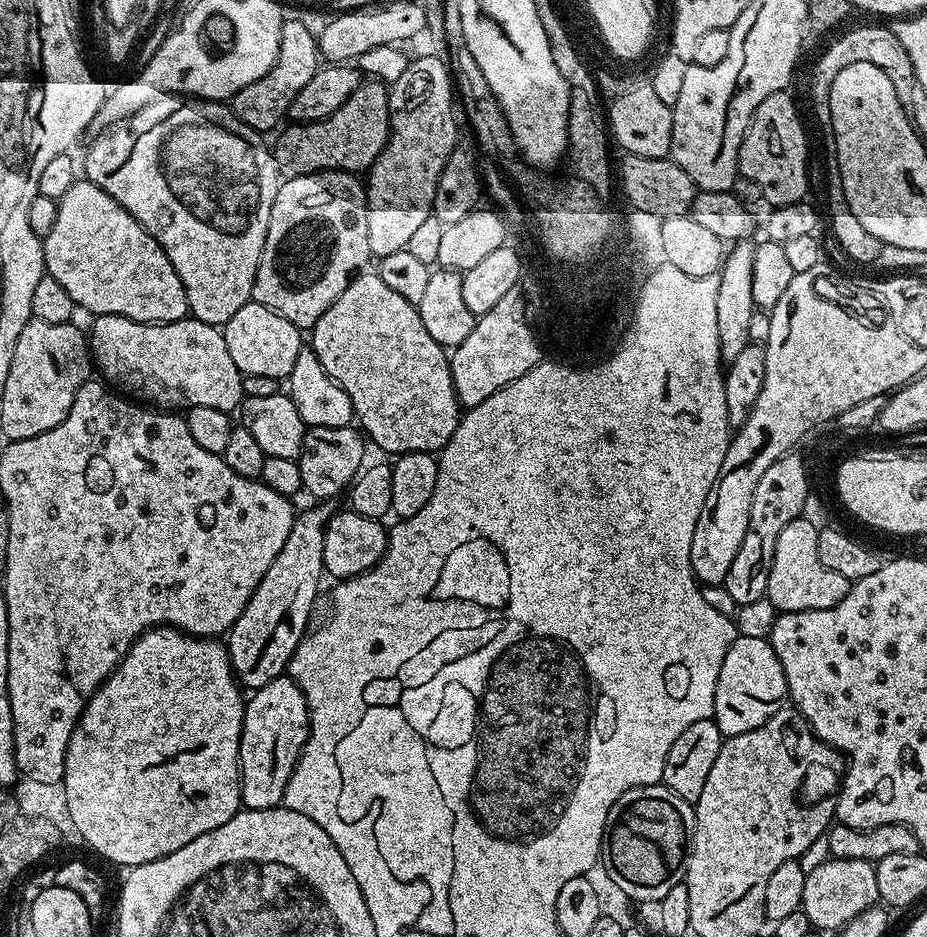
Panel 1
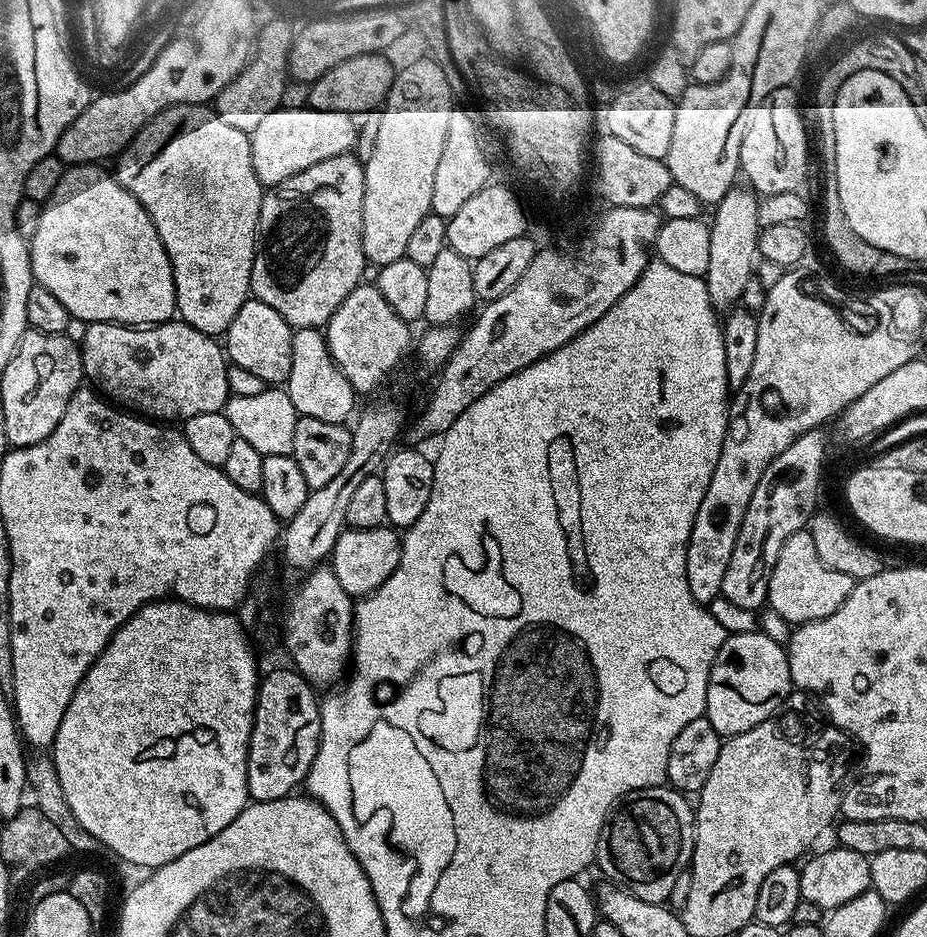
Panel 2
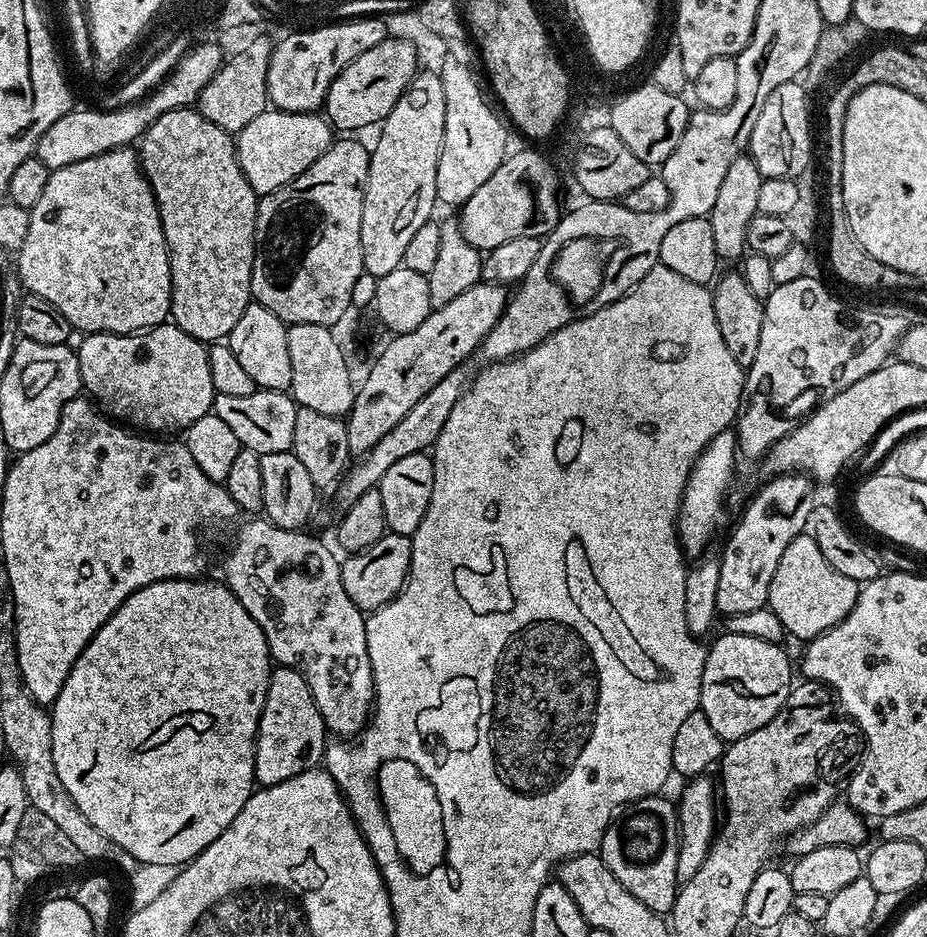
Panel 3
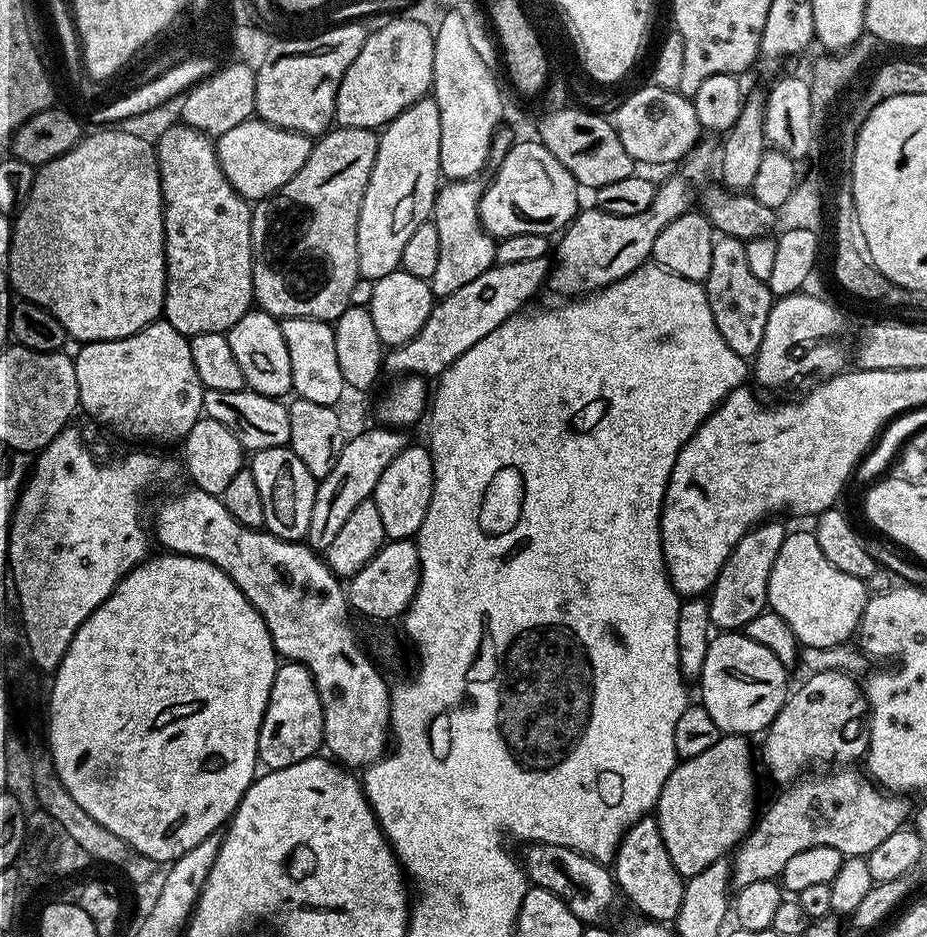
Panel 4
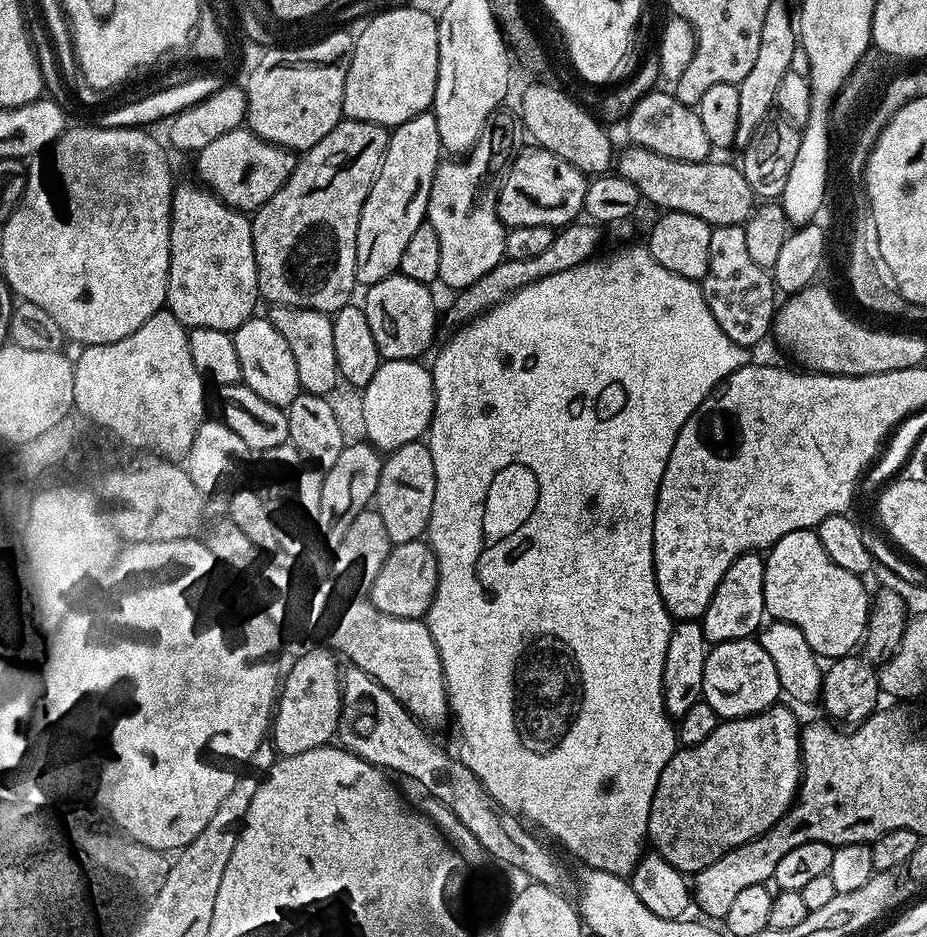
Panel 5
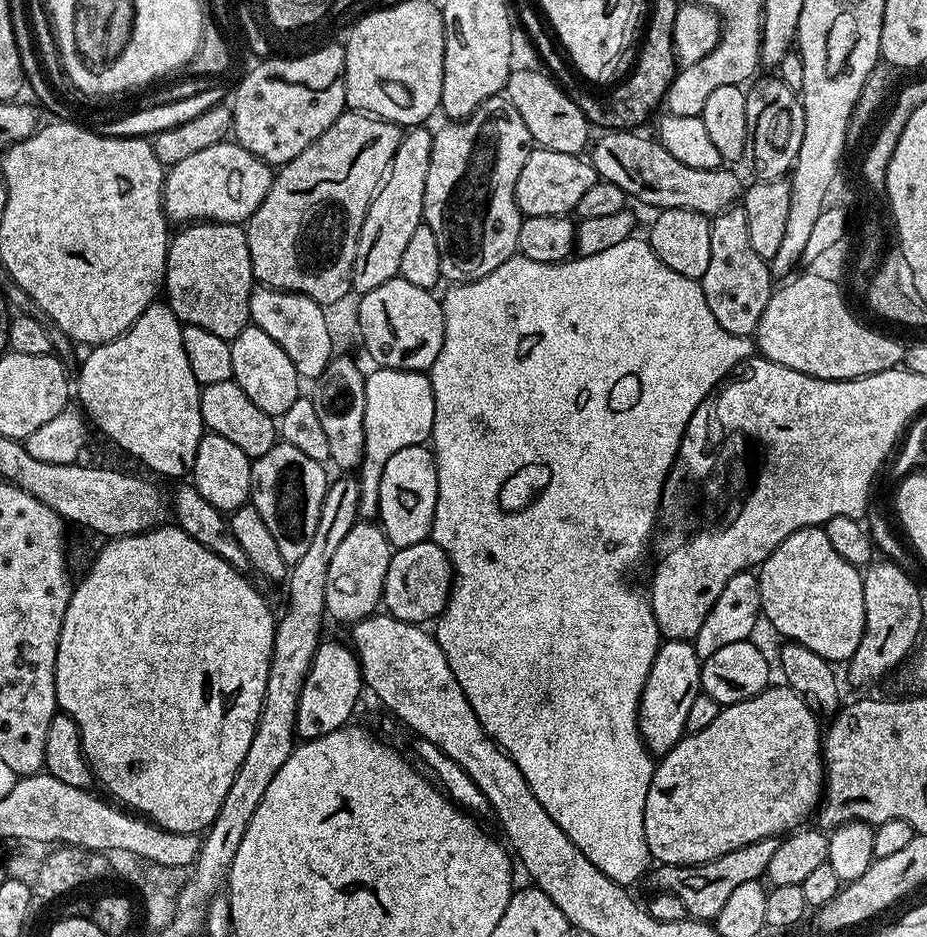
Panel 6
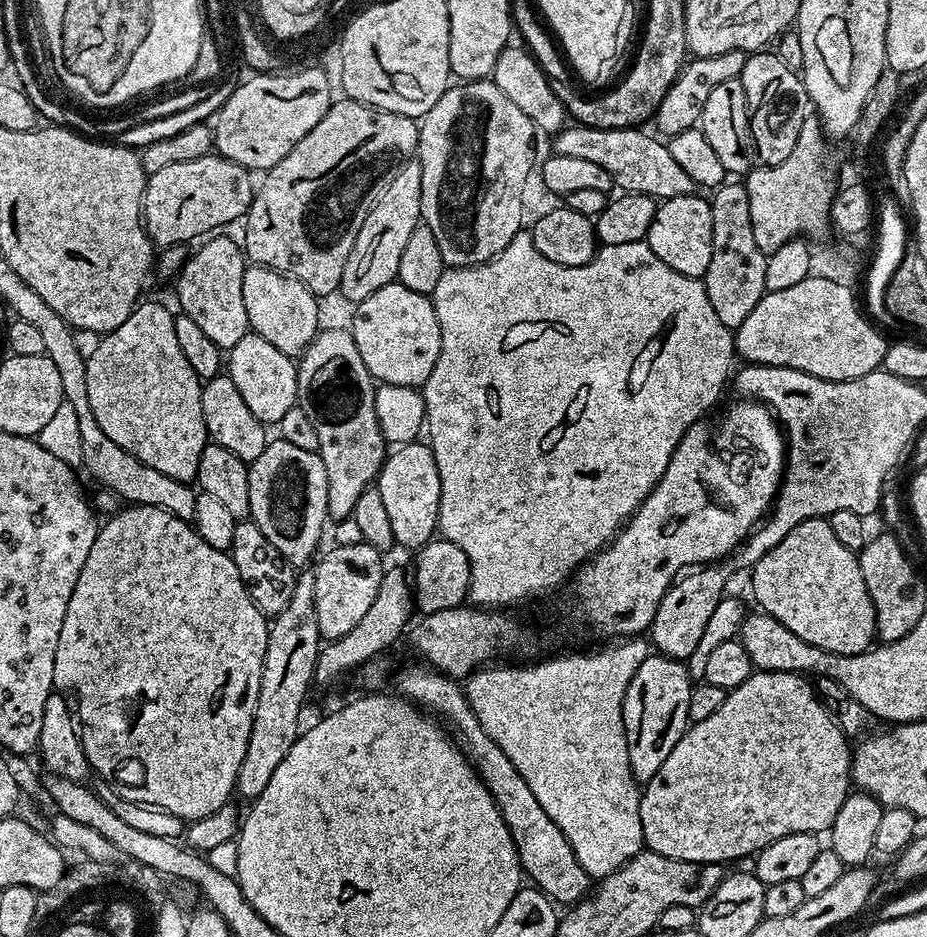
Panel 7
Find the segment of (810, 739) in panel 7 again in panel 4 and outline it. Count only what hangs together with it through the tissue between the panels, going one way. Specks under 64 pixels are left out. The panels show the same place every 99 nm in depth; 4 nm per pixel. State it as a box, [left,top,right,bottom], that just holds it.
[654,735,756,878]

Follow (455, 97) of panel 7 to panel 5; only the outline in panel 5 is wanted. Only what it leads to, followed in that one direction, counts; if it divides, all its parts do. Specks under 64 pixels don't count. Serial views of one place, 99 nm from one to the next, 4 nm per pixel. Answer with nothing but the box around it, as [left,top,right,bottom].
[426,110,522,290]

